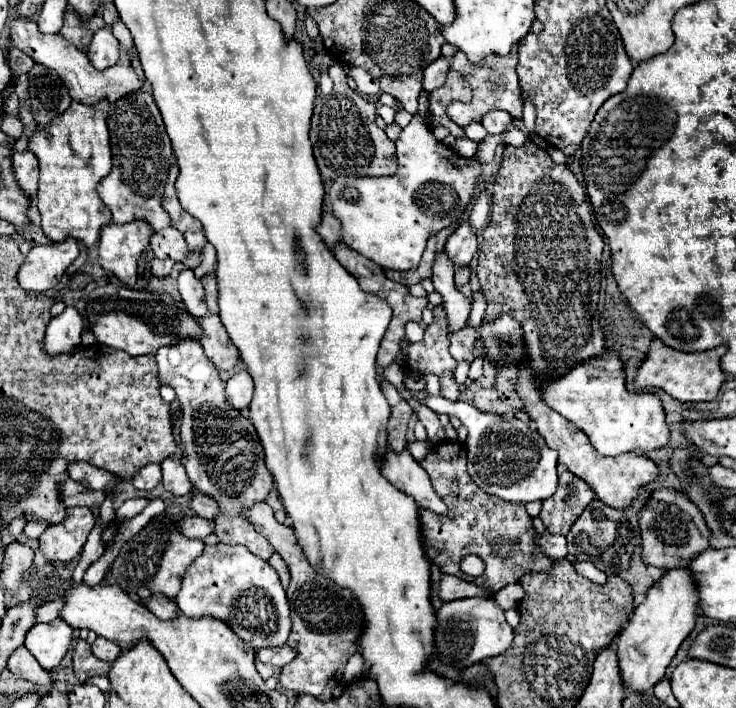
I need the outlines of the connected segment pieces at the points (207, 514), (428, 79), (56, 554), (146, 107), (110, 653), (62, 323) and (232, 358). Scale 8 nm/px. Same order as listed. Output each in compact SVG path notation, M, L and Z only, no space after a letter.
M193 492L193 500L191 500L191 506L189 506L195 514L203 516L203 518L217 518L219 516L219 508L217 508L217 502L215 498L211 496L205 496L201 492Z
M441 56L439 60L435 60L433 64L429 64L429 66L425 68L425 72L423 72L423 88L425 88L427 92L437 90L439 86L445 84L447 72L449 72L449 62L447 62L447 58Z
M69 508L61 524L49 526L39 538L39 550L51 564L73 560L85 546L93 530L93 512L89 508Z
M141 88L111 102L107 114L107 126L113 148L113 168L97 184L97 192L103 198L103 202L109 206L113 222L125 224L143 218L155 230L169 226L169 216L163 210L161 200L165 192L167 172L171 170L175 156L153 96L145 88Z
M97 636L97 640L93 642L93 654L101 660L113 662L121 654L121 648L119 648L119 644L115 644L103 636Z
M67 306L47 326L45 352L47 354L71 352L71 348L77 348L81 344L81 332L83 332L83 316L75 306Z
M213 272L207 274L205 278L201 278L201 282L207 292L209 312L205 318L199 318L199 324L203 326L203 340L199 340L199 342L205 350L205 354L209 356L209 360L217 366L217 370L231 370L239 360L239 352L237 352L235 344L231 342L231 338L227 336L227 330L219 318L215 274Z

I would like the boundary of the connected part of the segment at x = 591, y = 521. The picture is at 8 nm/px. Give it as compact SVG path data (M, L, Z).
M595 498L579 516L579 520L571 526L569 534L567 534L567 548L569 554L575 556L577 560L589 560L593 562L599 570L611 574L621 574L623 570L629 568L629 558L633 554L633 548L639 544L639 536L635 538L635 532L631 528L631 524L625 518L623 510L617 508L609 508L607 504L603 504L599 498Z

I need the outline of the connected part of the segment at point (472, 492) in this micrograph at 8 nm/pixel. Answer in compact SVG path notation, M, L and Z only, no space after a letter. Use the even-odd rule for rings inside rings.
M459 442L433 444L427 458L421 462L433 482L435 492L449 506L447 516L433 514L431 510L421 510L423 542L431 562L435 562L445 574L469 580L459 564L465 556L475 554L485 562L485 572L477 578L471 576L471 582L491 588L491 592L499 592L503 586L519 582L527 572L549 572L555 562L535 542L537 532L533 528L533 518L527 514L525 506L503 502L501 498L477 488L471 482L465 464L465 448Z

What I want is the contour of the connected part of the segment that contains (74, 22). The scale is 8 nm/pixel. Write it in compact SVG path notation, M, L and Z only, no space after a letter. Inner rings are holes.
M67 10L67 12L65 12L65 22L63 22L63 28L61 28L59 34L61 34L67 42L75 44L79 50L85 50L85 52L87 52L89 42L91 42L91 38L93 38L91 26L87 26L87 24L77 16L77 12L73 12L73 10Z

